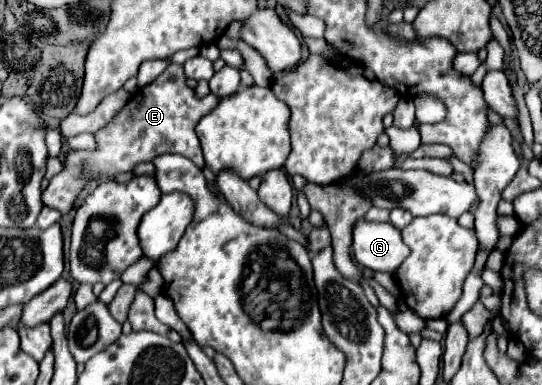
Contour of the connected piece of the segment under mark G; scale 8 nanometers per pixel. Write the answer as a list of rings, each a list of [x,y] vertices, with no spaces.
[[[362,219],[356,223],[352,237],[356,261],[372,271],[394,275],[410,253],[400,231],[390,223],[370,223]]]

